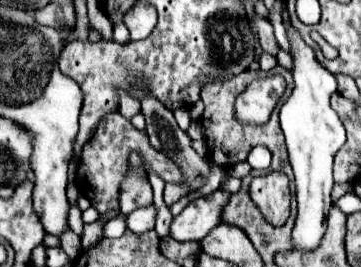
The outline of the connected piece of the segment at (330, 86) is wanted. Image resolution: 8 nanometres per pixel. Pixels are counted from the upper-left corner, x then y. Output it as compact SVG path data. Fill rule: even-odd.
M291 27L287 31L293 55L293 79L295 89L293 95L281 105L279 119L283 123L283 133L287 139L289 161L295 173L297 183L297 221L293 229L295 249L315 249L327 229L325 217L331 207L331 187L333 187L333 157L339 147L345 143L345 127L337 113L329 105L331 93L337 89L335 77L315 59L311 47L299 37L299 33Z

